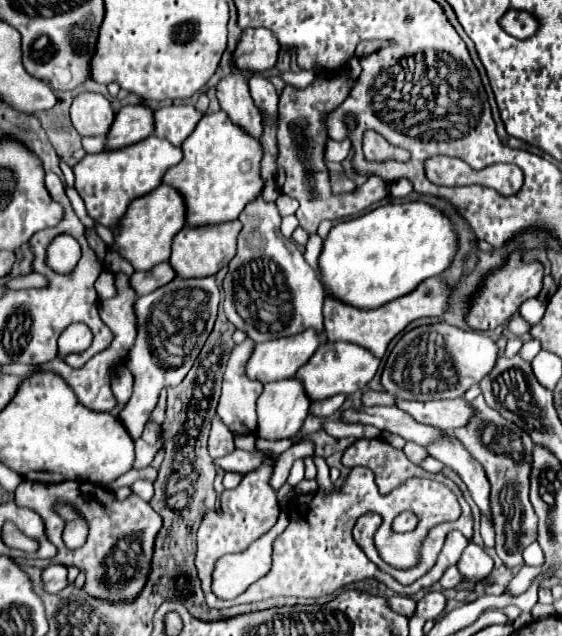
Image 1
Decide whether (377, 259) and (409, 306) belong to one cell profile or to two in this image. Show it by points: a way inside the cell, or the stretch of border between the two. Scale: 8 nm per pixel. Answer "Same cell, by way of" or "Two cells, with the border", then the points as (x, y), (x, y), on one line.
Two cells, with the border (364, 310), (380, 308), (385, 304), (391, 303), (393, 300), (411, 295), (415, 288), (419, 287), (419, 284), (422, 284), (425, 280), (437, 277)

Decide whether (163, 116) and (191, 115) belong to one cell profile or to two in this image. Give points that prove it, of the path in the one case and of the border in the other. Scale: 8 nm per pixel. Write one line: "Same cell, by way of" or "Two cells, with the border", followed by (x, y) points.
Same cell, by way of (177, 116)

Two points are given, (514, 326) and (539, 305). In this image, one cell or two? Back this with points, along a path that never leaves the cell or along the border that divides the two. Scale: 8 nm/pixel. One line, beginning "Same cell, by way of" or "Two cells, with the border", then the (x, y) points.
Two cells, with the border (518, 313), (521, 314), (521, 316), (523, 316), (523, 318), (525, 318), (525, 320), (529, 322), (529, 324), (532, 325)

